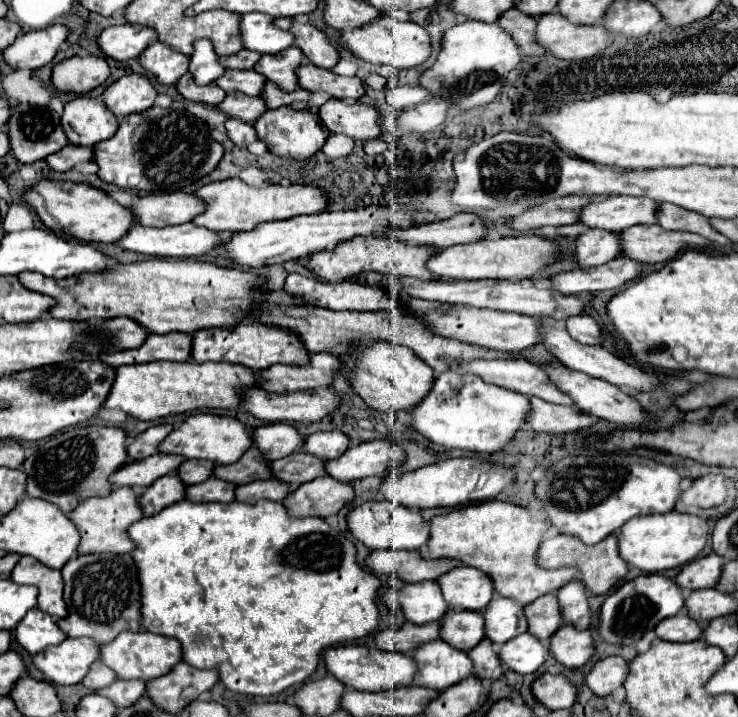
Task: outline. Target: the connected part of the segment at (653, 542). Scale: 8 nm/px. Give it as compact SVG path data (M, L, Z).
M676 510L660 514L660 516L640 516L636 520L628 520L624 528L618 532L618 550L620 556L630 564L648 574L658 574L670 568L684 566L694 560L708 538L708 524L700 516L680 514Z

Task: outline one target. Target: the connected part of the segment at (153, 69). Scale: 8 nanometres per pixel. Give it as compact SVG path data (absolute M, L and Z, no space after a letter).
M152 42L150 48L146 48L140 56L138 62L144 70L148 70L158 84L170 86L180 80L188 72L188 56L174 52L170 46L162 42Z

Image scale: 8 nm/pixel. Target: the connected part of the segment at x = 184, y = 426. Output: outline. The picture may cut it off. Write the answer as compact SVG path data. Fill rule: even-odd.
M192 414L178 428L174 428L162 442L158 452L162 454L178 454L182 458L194 460L212 460L214 464L232 464L236 462L252 444L252 436L242 422L228 416L214 414Z

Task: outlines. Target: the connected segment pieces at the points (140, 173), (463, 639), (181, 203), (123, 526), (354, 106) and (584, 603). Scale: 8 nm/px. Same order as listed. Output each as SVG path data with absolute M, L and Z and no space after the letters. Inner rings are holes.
M130 114L130 116L122 118L116 134L108 140L102 140L102 144L94 144L92 150L94 150L94 160L100 168L98 176L104 182L112 182L112 184L126 188L126 190L152 192L152 184L148 184L148 176L144 176L146 160L140 160L140 156L136 156L136 140L132 140L132 132L136 132L136 128L142 128L140 120L144 120L142 114Z
M448 610L440 626L444 628L440 638L462 652L470 652L484 638L484 618L480 612Z
M172 192L172 194L158 194L158 196L142 196L138 202L132 204L132 212L136 214L138 222L144 226L174 226L186 224L194 216L206 210L206 204L186 192Z
M116 488L108 496L98 496L98 498L88 498L82 500L72 512L70 520L74 522L76 530L80 532L80 546L78 554L126 554L132 552L132 540L128 538L126 530L130 524L142 518L142 510L138 504L138 494L132 492L132 488Z
M330 98L322 108L320 108L320 118L324 126L332 134L346 134L354 140L372 140L380 138L380 114L368 104L360 102L344 102L344 100L334 100Z
M574 578L564 588L556 592L560 600L560 612L568 624L580 630L588 630L590 626L590 608L588 608L588 594L584 584Z

